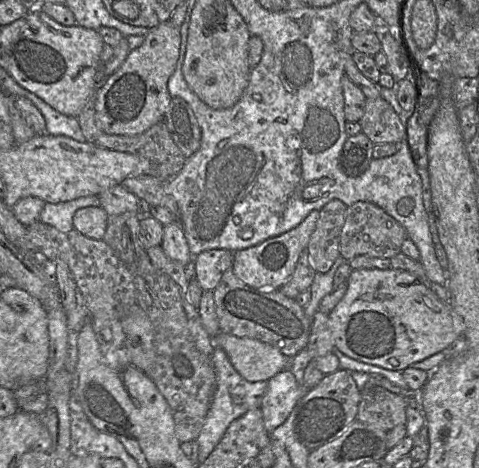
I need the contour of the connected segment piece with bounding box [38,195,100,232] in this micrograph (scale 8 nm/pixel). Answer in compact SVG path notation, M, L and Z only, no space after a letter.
M85 196L66 202L45 203L38 221L51 225L61 232L69 232L74 229L75 212L88 206L100 206L99 197Z

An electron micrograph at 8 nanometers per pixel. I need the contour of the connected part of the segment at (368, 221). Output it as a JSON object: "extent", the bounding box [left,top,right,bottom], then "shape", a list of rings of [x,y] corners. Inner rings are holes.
{"extent":[339,201,408,262],"shape":[[[359,201],[347,207],[345,222],[340,233],[339,252],[345,261],[349,262],[356,256],[391,259],[401,252],[403,242],[408,238],[405,228],[379,206]]]}

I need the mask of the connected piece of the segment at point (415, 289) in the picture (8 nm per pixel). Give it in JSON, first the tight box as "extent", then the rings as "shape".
{"extent":[328,268,463,372],"shape":[[[377,268],[352,270],[347,279],[347,291],[340,302],[333,308],[328,316],[328,326],[331,332],[331,339],[336,349],[344,355],[357,361],[376,365],[389,371],[402,372],[411,367],[413,363],[420,362],[444,349],[450,347],[459,337],[463,337],[463,322],[461,318],[454,313],[450,303],[446,303],[426,286],[419,278],[405,270],[392,269],[381,270]]]}

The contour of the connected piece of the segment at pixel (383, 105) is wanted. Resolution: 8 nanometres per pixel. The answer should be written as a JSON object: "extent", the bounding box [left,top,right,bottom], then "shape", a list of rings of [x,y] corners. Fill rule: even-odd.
{"extent":[358,97,405,145],"shape":[[[382,97],[366,99],[364,114],[358,123],[374,145],[400,144],[405,139],[405,126]]]}

